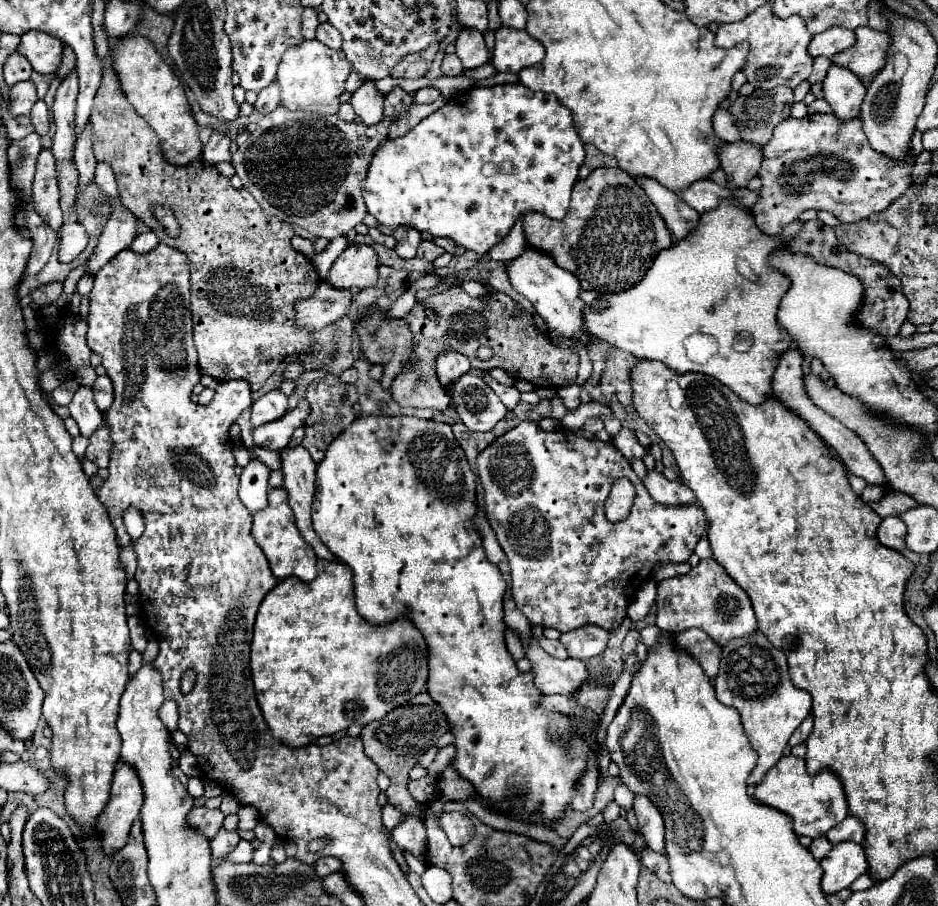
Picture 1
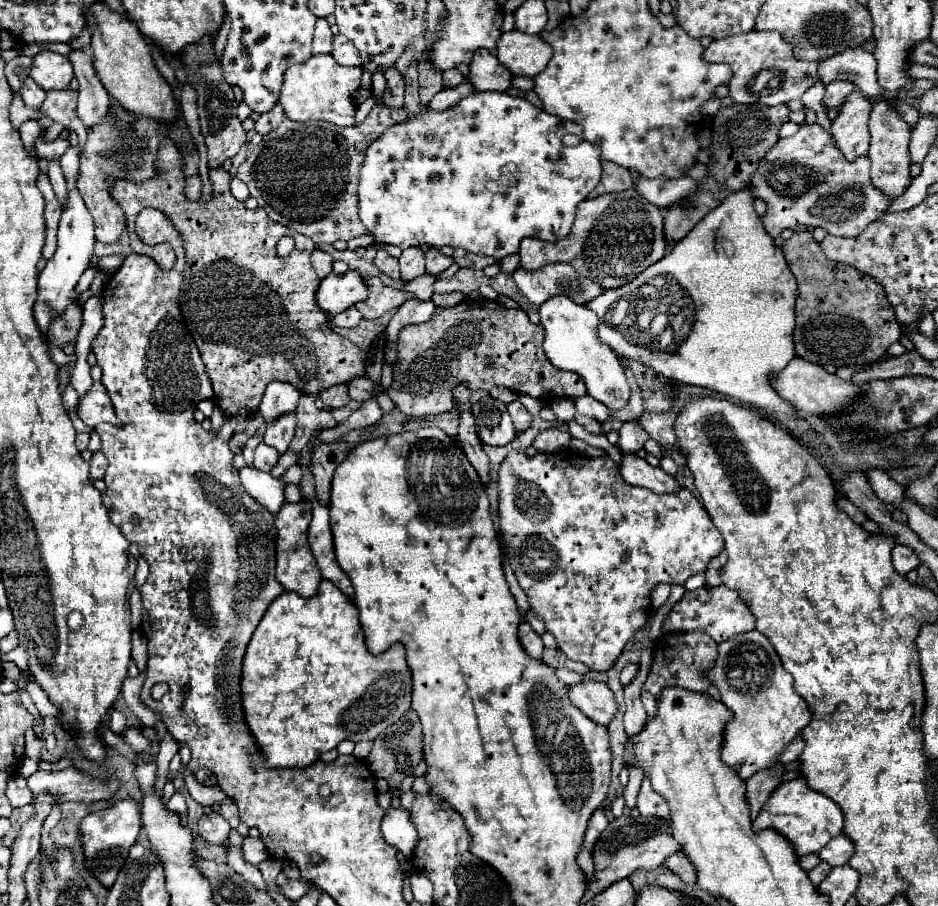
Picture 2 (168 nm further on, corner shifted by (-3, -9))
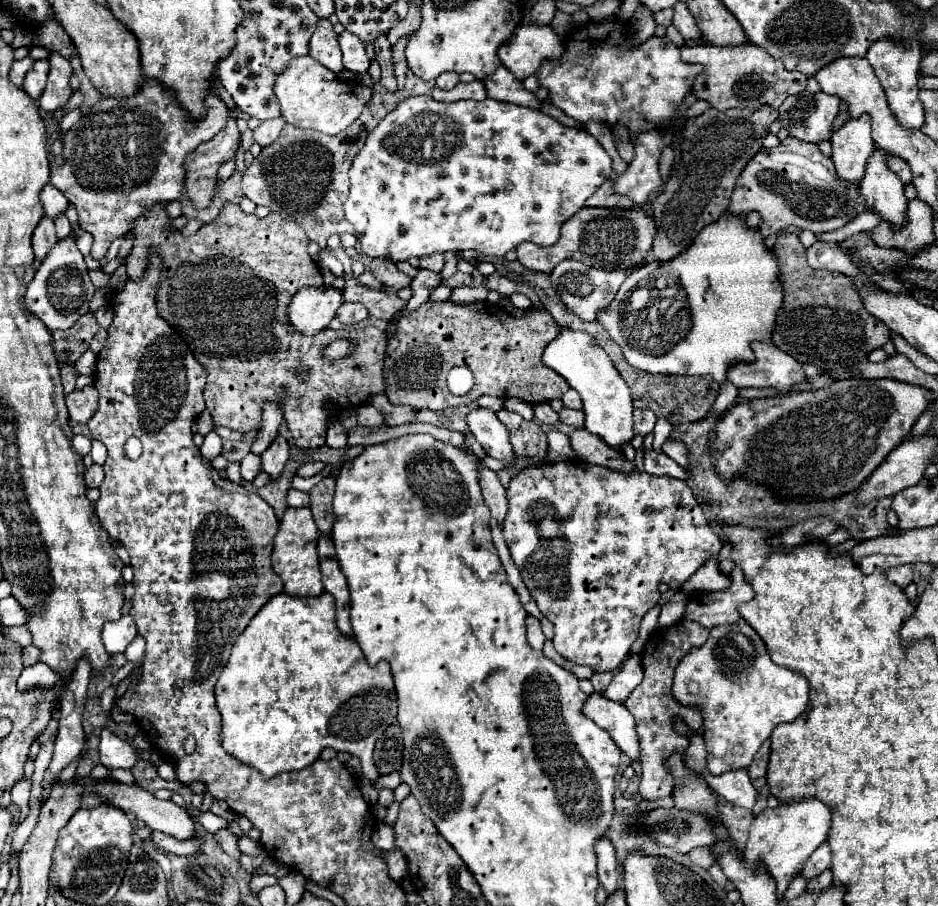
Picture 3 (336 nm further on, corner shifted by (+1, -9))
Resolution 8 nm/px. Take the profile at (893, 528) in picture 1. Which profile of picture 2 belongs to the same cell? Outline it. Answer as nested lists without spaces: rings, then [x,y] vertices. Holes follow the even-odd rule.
[[[896,544],[892,548],[892,564],[894,564],[896,572],[908,574],[912,568],[918,566],[916,552],[910,546],[906,546],[906,544]]]

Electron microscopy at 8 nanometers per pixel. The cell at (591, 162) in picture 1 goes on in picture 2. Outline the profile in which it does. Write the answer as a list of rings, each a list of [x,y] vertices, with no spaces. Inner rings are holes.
[[[604,162],[602,164],[602,178],[600,178],[598,186],[590,192],[590,198],[596,198],[596,196],[608,194],[608,192],[620,192],[630,186],[632,186],[632,176],[630,176],[628,168],[618,166],[614,162]]]

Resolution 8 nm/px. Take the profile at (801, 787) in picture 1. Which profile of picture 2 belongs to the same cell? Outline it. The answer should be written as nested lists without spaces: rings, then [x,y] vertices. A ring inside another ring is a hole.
[[[798,776],[790,782],[782,782],[770,794],[770,798],[762,806],[762,810],[754,822],[754,830],[774,828],[782,836],[786,836],[792,842],[798,856],[818,852],[820,848],[824,848],[834,836],[838,836],[842,832],[842,826],[844,826],[844,814],[842,814],[840,806],[834,800],[830,800],[828,796],[810,790],[802,776]]]

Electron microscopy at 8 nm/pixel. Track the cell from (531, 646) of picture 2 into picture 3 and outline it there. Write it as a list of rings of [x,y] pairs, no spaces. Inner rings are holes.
[[[528,616],[526,618],[526,628],[528,628],[528,642],[532,644],[532,648],[540,650],[542,644],[544,644],[544,634],[542,634],[542,628],[540,628],[540,620],[536,620],[534,616]]]

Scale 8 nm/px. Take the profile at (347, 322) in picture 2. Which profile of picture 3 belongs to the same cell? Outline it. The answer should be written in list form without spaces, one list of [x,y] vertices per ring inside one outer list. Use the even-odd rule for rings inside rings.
[[[344,302],[340,308],[338,308],[338,320],[342,324],[356,324],[360,320],[368,318],[368,310],[360,304],[360,302]]]

